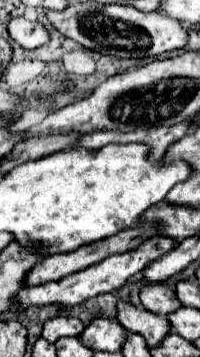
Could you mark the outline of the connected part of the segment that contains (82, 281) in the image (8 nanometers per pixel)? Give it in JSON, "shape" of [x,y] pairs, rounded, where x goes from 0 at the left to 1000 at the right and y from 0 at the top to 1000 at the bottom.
{"shape":[[[745,664],[745,675],[715,675],[685,697],[655,697],[645,709],[585,709],[585,714],[545,714],[525,731],[495,731],[485,742],[455,742],[445,754],[355,765],[295,787],[245,787],[185,804],[125,804],[105,810],[105,821],[85,826],[95,854],[135,860],[135,854],[245,854],[245,849],[305,849],[325,860],[365,860],[425,838],[455,838],[495,821],[545,821],[575,810],[605,810],[625,798],[625,787],[645,787],[655,776],[675,776],[685,765],[705,765],[745,737],[805,725],[825,709],[845,709],[865,692],[885,686],[885,675],[865,675],[855,664]]]}

